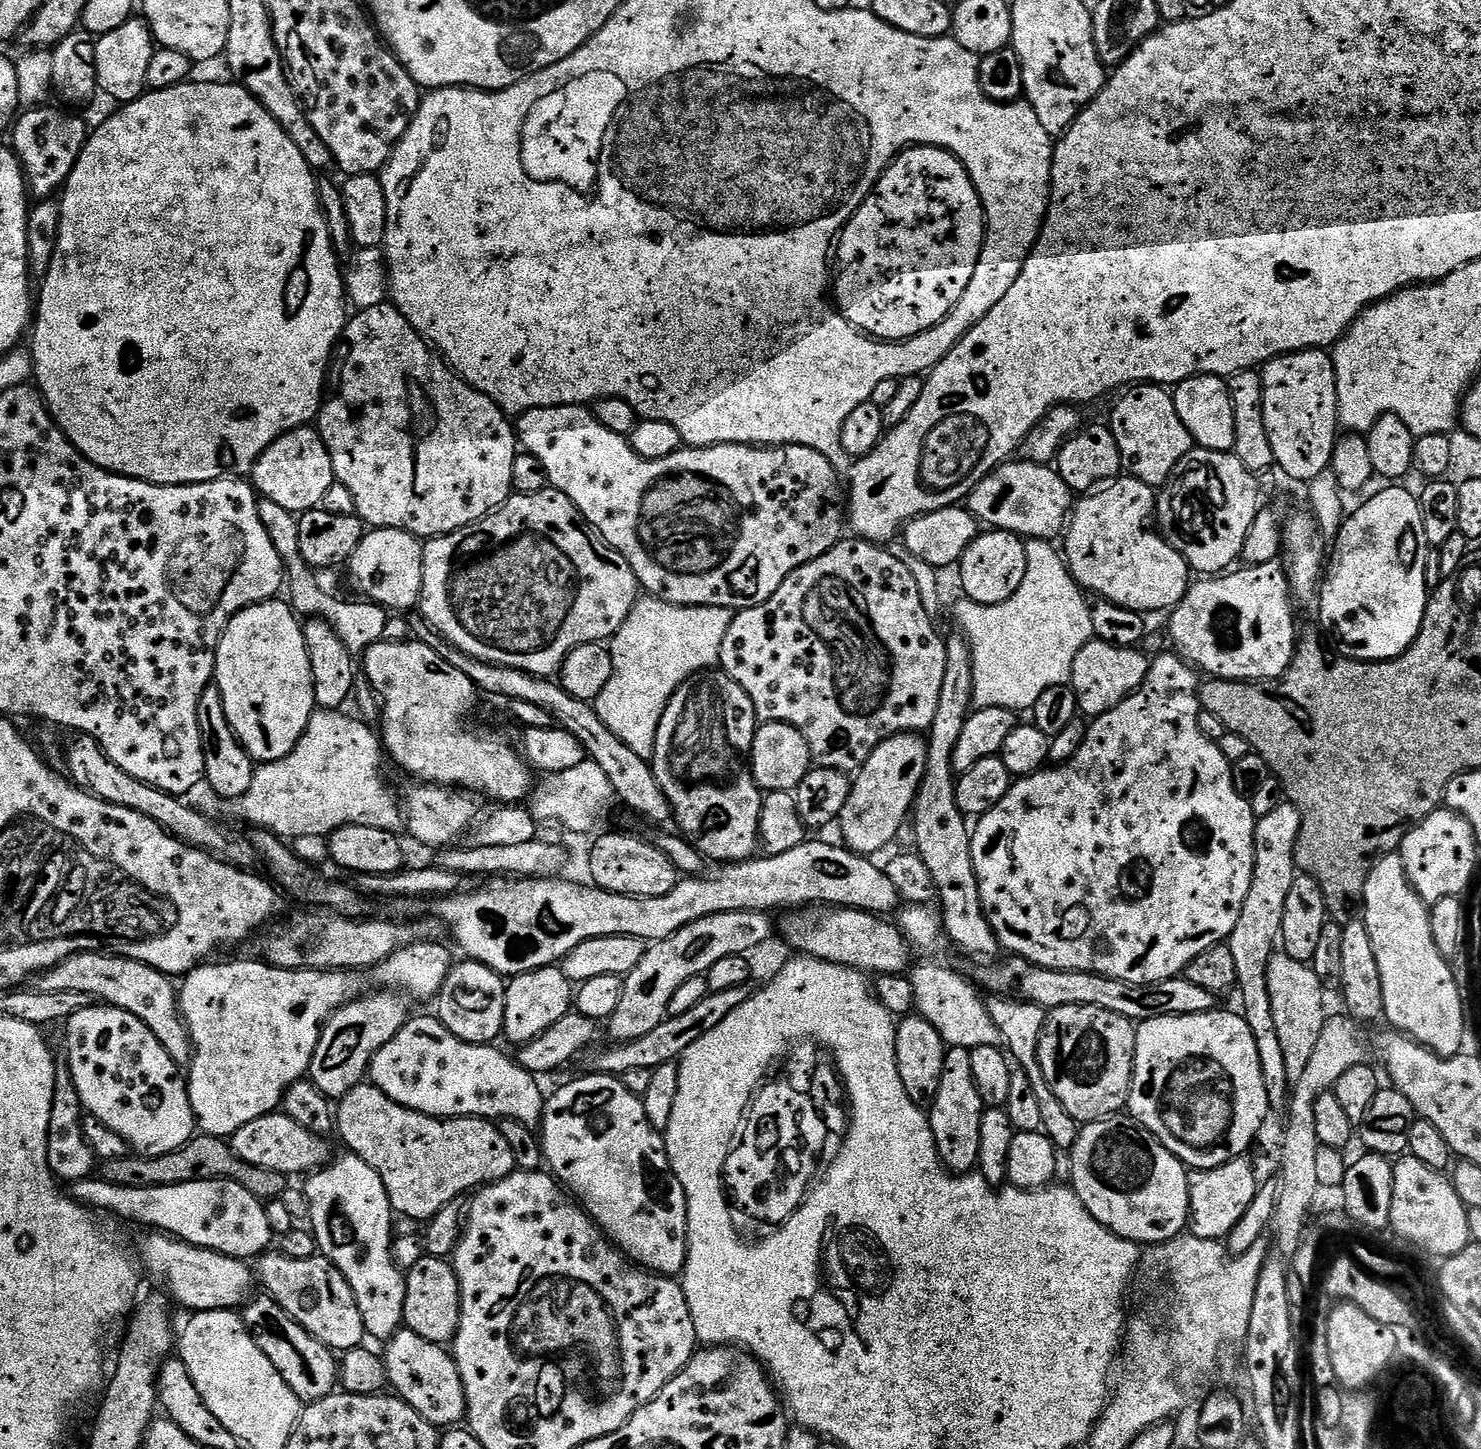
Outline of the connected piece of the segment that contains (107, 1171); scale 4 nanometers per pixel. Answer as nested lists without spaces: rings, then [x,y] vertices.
[[[193,1135],[178,1150],[161,1156],[138,1156],[129,1154],[121,1160],[103,1161],[102,1178],[120,1188],[134,1186],[135,1188],[153,1188],[154,1186],[174,1186],[182,1182],[195,1180],[229,1180],[238,1182],[250,1194],[254,1194],[262,1202],[281,1199],[287,1188],[290,1187],[289,1177],[281,1172],[266,1170],[262,1166],[254,1166],[250,1162],[242,1162],[238,1154],[234,1154],[231,1143],[218,1136]]]

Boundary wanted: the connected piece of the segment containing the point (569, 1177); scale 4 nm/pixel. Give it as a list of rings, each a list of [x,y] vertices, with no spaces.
[[[591,1074],[581,1080],[572,1080],[564,1084],[556,1093],[547,1097],[544,1106],[544,1118],[538,1129],[540,1144],[544,1148],[544,1159],[551,1175],[575,1199],[581,1208],[596,1221],[601,1232],[608,1237],[609,1241],[633,1264],[662,1276],[679,1277],[684,1271],[684,1263],[688,1257],[688,1207],[686,1206],[686,1194],[668,1166],[668,1152],[664,1148],[663,1135],[654,1127],[650,1126],[644,1110],[644,1102],[641,1097],[626,1090],[623,1079],[607,1074]]]

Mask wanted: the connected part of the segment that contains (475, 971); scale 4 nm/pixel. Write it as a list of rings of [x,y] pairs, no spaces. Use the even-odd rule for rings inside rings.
[[[467,958],[453,963],[448,972],[446,982],[442,986],[438,999],[435,1001],[435,1011],[438,1018],[450,1030],[450,1034],[459,1040],[471,1044],[492,1044],[501,1039],[504,1031],[504,1015],[506,1014],[505,977],[499,976],[477,960]]]

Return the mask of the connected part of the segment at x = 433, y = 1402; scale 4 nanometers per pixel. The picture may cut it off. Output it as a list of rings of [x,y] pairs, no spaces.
[[[404,1326],[387,1341],[385,1348],[388,1349],[382,1352],[384,1369],[395,1395],[418,1410],[418,1414],[438,1430],[447,1430],[465,1419],[468,1403],[462,1378],[458,1374],[455,1356],[445,1345],[426,1342],[422,1334],[414,1334]]]

